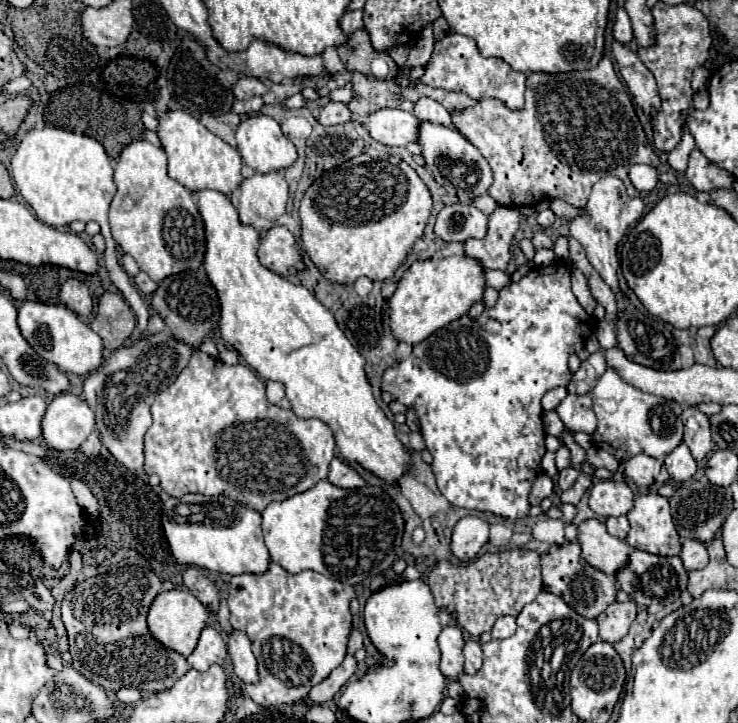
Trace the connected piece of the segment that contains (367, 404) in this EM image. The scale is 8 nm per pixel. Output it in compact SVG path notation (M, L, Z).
M195 191L197 207L205 225L205 257L203 269L217 291L221 317L219 317L219 333L225 343L233 345L245 363L255 369L265 381L279 381L287 389L287 399L291 401L293 411L303 417L315 417L329 423L335 443L341 455L347 461L355 461L363 465L367 471L377 477L397 483L401 473L409 465L409 455L403 449L403 443L397 439L393 423L385 417L381 407L377 405L371 385L365 377L365 359L357 353L357 349L349 343L345 333L337 329L337 323L329 309L325 309L303 285L293 285L285 277L269 271L257 259L259 233L251 225L243 225L239 221L239 213L231 203L231 197L221 191Z

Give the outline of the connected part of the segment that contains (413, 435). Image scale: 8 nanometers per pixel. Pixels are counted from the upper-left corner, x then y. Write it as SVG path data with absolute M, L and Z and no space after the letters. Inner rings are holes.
M411 431L407 435L407 445L411 451L417 451L417 453L425 451L425 441L423 441L423 435L419 431Z

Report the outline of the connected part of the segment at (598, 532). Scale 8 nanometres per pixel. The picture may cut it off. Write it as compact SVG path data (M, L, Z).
M599 519L583 521L579 525L577 541L581 543L583 549L581 557L609 577L625 569L629 563L631 547L627 545L627 541L609 535L605 523Z

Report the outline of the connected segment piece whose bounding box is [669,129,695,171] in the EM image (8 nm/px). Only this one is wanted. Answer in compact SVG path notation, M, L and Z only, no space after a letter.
M685 129L685 135L683 135L683 141L679 143L679 147L669 153L669 165L675 171L685 171L685 167L687 167L687 155L691 153L693 147L695 147L695 141L693 141L691 133Z

